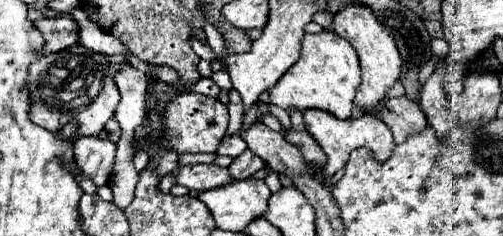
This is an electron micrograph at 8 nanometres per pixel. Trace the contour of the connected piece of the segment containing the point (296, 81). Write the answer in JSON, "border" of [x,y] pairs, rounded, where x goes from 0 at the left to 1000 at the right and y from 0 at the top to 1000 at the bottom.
{"border":[[[638,131],[598,165],[598,242],[594,258],[535,377],[535,436],[567,470],[590,462],[638,462],[670,504],[694,504],[702,479],[702,411],[718,343],[714,250],[694,174],[666,148],[662,131]]]}

